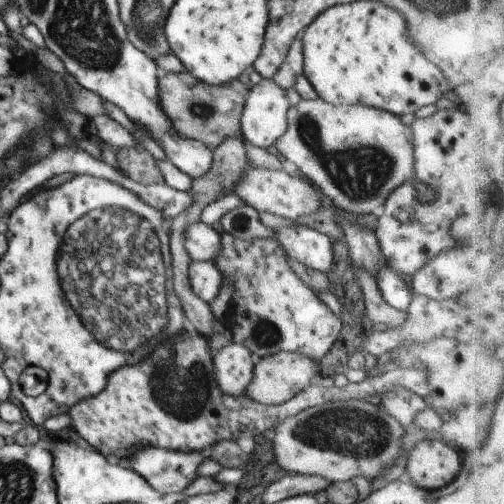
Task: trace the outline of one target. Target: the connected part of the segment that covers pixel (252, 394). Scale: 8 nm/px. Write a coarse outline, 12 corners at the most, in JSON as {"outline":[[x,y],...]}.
{"outline":[[282,352],[261,357],[245,395],[288,402],[323,375],[320,362]]}

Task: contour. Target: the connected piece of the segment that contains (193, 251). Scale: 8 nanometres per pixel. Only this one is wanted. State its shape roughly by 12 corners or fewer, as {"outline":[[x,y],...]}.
{"outline":[[202,222],[186,226],[191,261],[214,261],[220,234]]}

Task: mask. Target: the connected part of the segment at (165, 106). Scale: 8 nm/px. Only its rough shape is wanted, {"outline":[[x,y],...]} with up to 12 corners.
{"outline":[[159,72],[158,104],[178,136],[212,151],[242,137],[249,89]]}

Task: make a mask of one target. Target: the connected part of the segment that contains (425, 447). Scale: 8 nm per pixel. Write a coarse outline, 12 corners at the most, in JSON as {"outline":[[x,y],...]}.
{"outline":[[426,439],[408,453],[406,475],[418,488],[454,482],[462,456]]}

